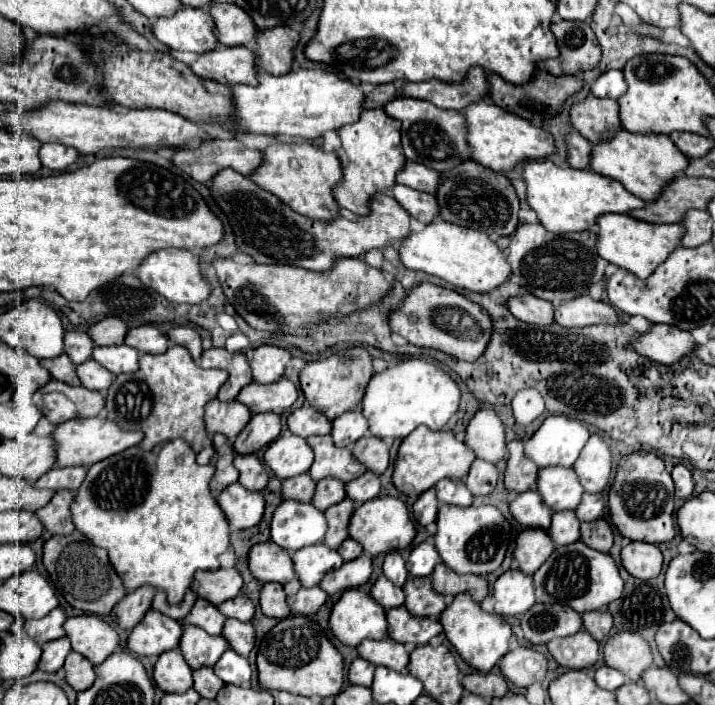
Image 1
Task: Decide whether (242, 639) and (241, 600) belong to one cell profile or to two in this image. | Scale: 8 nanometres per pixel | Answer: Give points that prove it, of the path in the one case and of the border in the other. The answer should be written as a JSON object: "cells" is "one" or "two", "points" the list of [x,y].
{"cells":"two","points":[[226,619],[234,618],[238,621],[246,623],[251,621]]}

